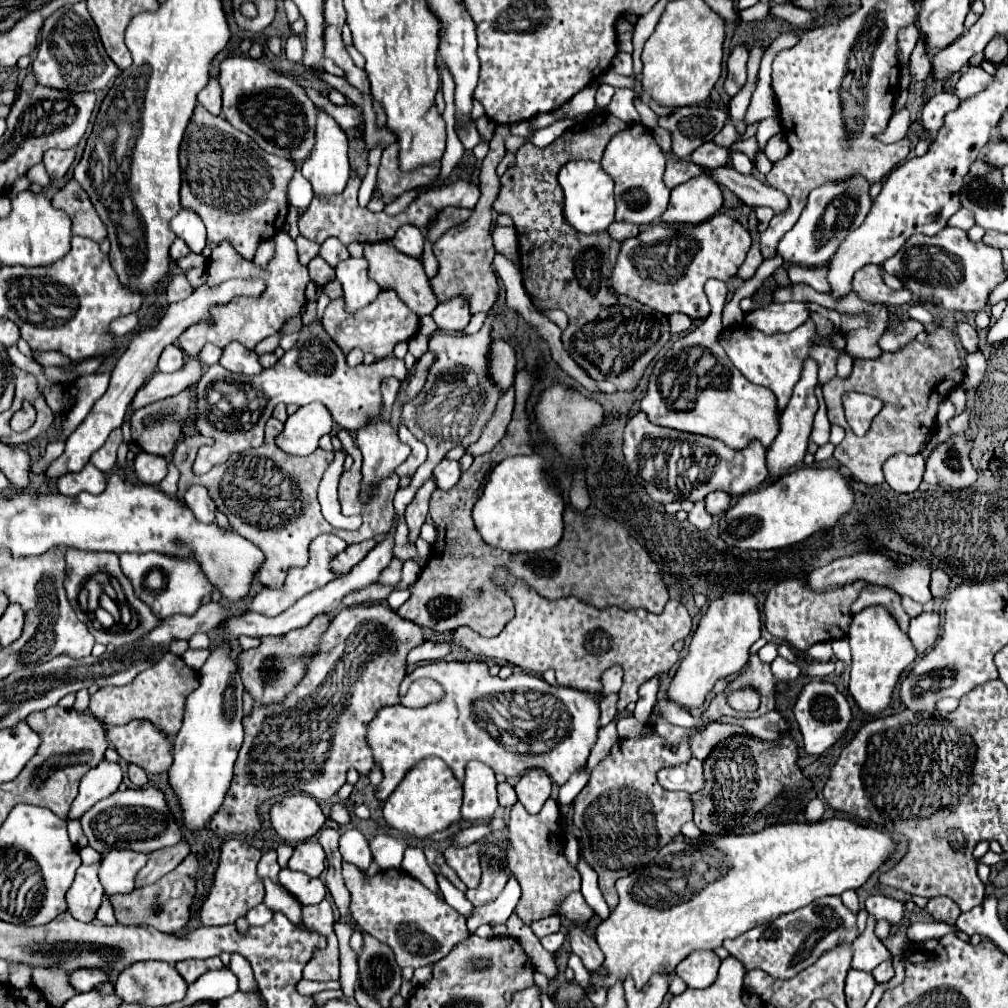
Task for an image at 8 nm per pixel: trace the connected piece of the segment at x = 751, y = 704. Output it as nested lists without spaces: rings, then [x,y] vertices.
[[[744,685],[738,691],[728,693],[726,701],[736,711],[756,711],[760,707],[760,693],[752,685]]]

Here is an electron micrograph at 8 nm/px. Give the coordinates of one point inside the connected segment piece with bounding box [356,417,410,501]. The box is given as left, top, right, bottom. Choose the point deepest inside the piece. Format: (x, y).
(382, 450)

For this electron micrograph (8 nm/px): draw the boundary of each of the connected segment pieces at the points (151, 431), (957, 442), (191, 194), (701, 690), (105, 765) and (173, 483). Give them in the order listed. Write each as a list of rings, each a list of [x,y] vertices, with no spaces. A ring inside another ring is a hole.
[[[190,389],[136,409],[130,417],[132,441],[146,453],[162,453],[166,457],[182,435],[182,425],[190,409]]]
[[[954,435],[928,457],[924,481],[948,489],[970,487],[978,475],[968,457],[970,449],[972,443],[966,439],[966,435]]]
[[[196,105],[194,115],[192,115],[192,119],[190,119],[190,123],[188,123],[188,129],[186,129],[186,133],[184,133],[184,139],[182,139],[182,145],[180,145],[180,169],[182,169],[182,189],[180,189],[180,201],[182,201],[182,207],[192,209],[192,211],[196,211],[196,213],[202,217],[202,221],[204,221],[204,225],[206,225],[206,229],[208,229],[208,241],[210,241],[210,243],[218,245],[220,241],[228,239],[228,241],[234,245],[234,249],[236,249],[238,253],[242,253],[244,259],[252,259],[254,253],[256,253],[256,249],[258,249],[258,245],[260,245],[262,241],[274,237],[274,235],[284,227],[284,223],[286,223],[286,213],[288,213],[286,187],[288,187],[290,177],[292,177],[294,171],[296,171],[296,165],[294,165],[290,159],[286,159],[286,157],[278,157],[278,155],[270,155],[270,153],[266,153],[264,149],[260,149],[260,147],[256,145],[254,139],[250,139],[250,137],[244,135],[242,131],[234,129],[222,115],[212,115],[212,113],[208,113],[202,105]],[[242,159],[248,159],[248,161],[250,161],[246,169],[240,165]]]
[[[752,593],[722,595],[710,601],[692,637],[688,655],[680,661],[678,673],[672,679],[672,685],[668,689],[670,701],[678,703],[682,709],[700,707],[704,703],[706,693],[714,687],[718,679],[742,671],[742,667],[748,663],[750,647],[760,639],[760,629],[762,629],[762,619],[758,609],[758,599]]]
[[[102,761],[96,769],[90,769],[82,781],[78,797],[74,799],[74,805],[70,807],[70,813],[66,819],[80,819],[86,809],[92,809],[96,801],[102,801],[118,791],[122,783],[122,769],[118,763]]]
[[[170,463],[170,465],[168,465],[168,475],[166,475],[166,479],[160,483],[160,489],[162,489],[164,493],[168,493],[168,495],[176,495],[176,491],[178,491],[178,479],[180,479],[180,473],[178,473],[176,465]]]

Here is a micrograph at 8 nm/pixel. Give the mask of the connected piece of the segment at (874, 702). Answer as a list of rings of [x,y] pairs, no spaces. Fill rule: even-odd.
[[[866,607],[852,617],[850,623],[850,647],[852,647],[852,669],[850,669],[850,693],[866,713],[880,713],[890,705],[892,691],[900,673],[918,657],[914,645],[904,633],[886,607]]]

